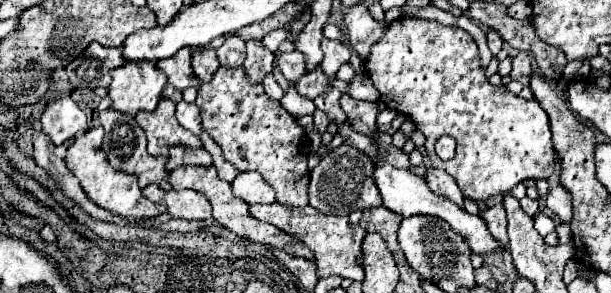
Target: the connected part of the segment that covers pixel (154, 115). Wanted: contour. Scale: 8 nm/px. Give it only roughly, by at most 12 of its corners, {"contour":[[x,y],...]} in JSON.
{"contour":[[175,103],[135,117],[147,135],[151,155],[169,147],[203,147],[201,139],[175,121]]}

